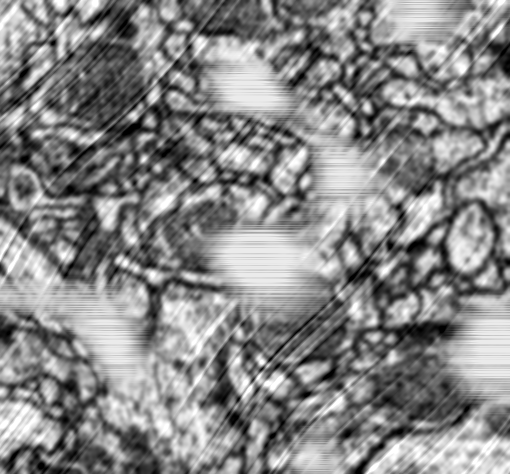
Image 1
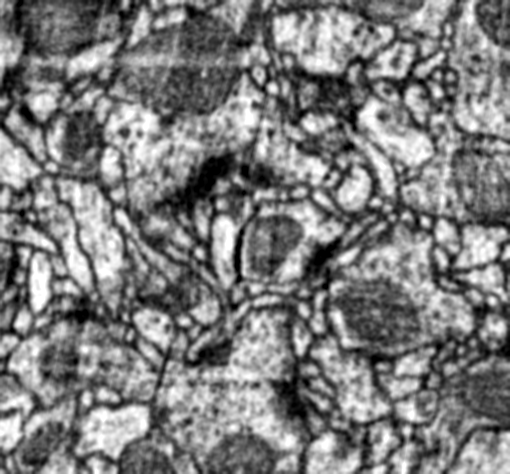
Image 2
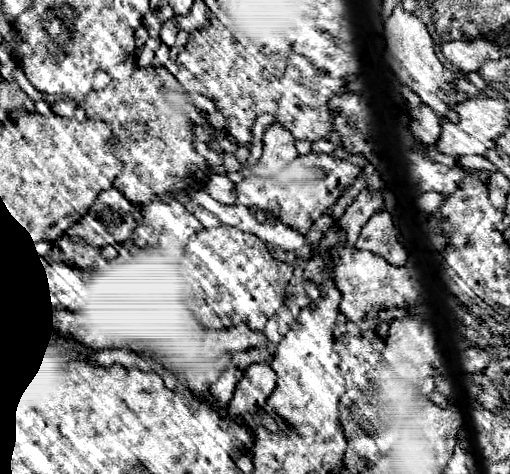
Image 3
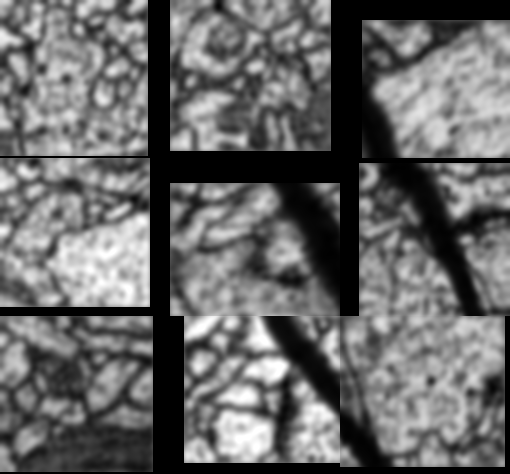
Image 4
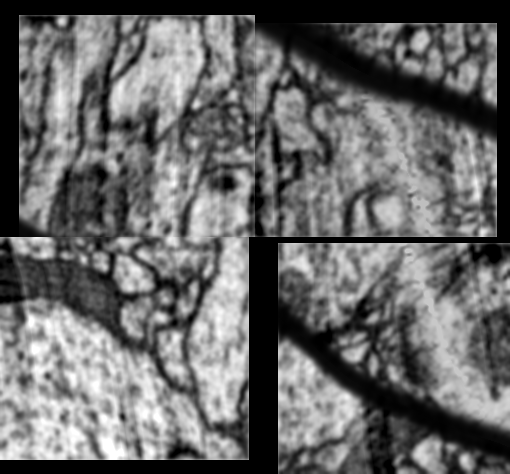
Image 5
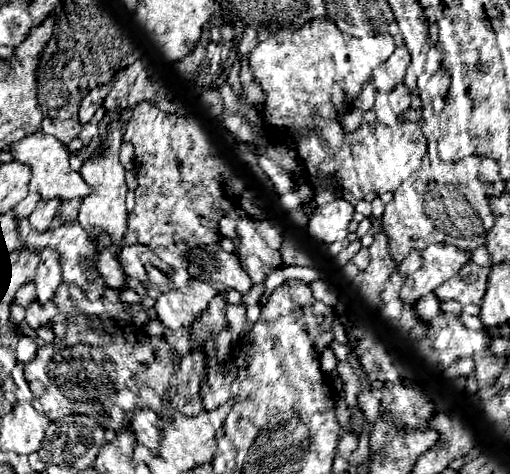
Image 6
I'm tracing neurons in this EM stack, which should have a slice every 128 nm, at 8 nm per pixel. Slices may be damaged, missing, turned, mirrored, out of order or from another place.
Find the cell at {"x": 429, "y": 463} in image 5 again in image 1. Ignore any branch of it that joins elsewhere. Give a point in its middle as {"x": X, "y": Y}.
{"x": 419, "y": 214}

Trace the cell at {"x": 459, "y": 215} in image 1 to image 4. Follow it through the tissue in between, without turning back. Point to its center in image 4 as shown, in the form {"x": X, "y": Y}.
{"x": 110, "y": 385}

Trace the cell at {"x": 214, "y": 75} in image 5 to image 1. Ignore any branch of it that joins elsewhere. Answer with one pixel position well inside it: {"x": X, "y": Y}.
{"x": 39, "y": 281}

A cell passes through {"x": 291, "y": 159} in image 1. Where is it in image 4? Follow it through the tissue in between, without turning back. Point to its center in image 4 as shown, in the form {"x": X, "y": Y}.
{"x": 435, "y": 459}

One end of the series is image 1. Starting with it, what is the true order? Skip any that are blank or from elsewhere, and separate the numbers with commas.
1, 2, 6, 3, 4, 5

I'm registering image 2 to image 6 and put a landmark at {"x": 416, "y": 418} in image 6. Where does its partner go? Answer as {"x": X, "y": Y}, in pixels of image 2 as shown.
{"x": 377, "y": 442}

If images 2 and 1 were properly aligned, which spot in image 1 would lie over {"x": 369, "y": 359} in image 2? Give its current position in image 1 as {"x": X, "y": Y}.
{"x": 290, "y": 357}

